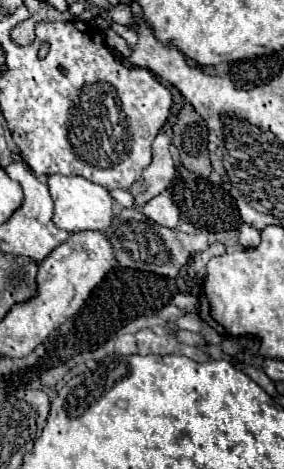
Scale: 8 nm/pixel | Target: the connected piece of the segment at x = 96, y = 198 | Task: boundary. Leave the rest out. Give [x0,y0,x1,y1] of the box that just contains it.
[48,175,116,233]

